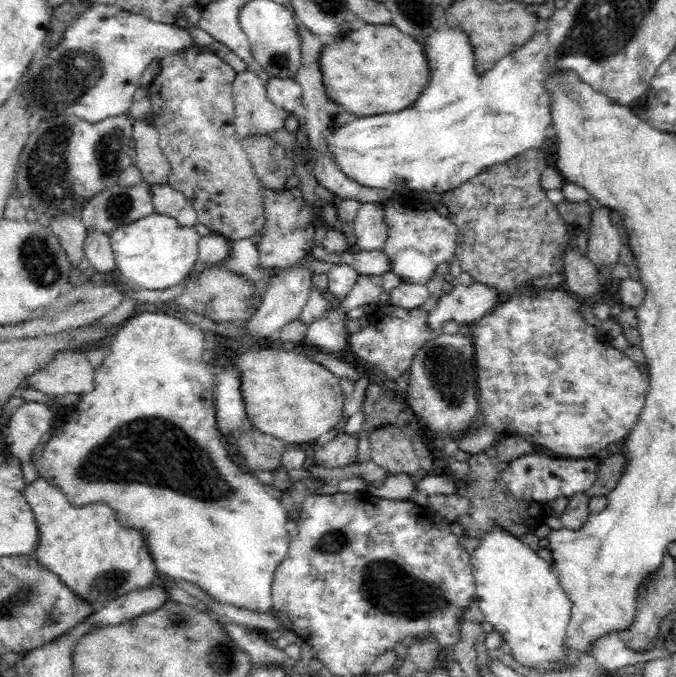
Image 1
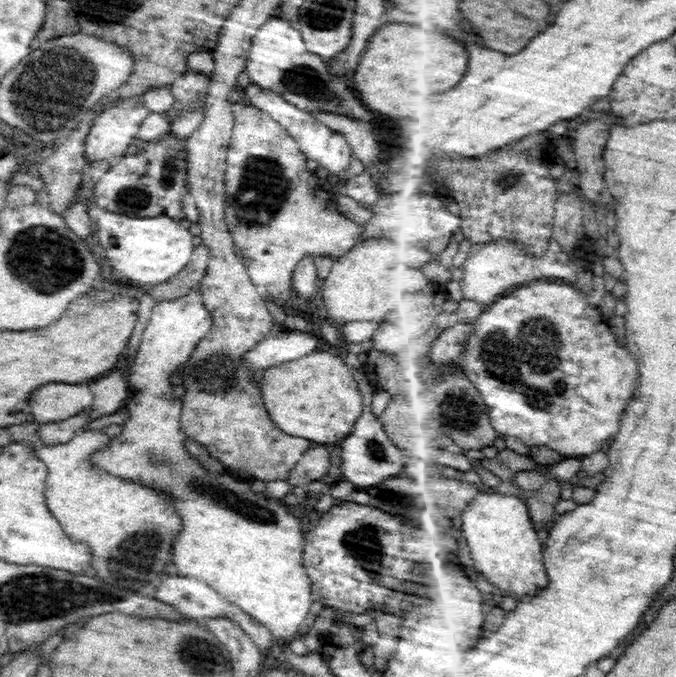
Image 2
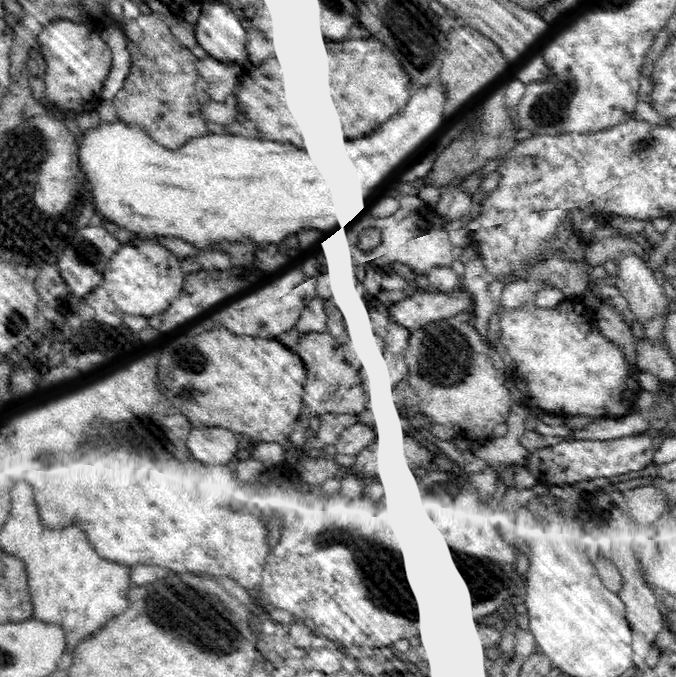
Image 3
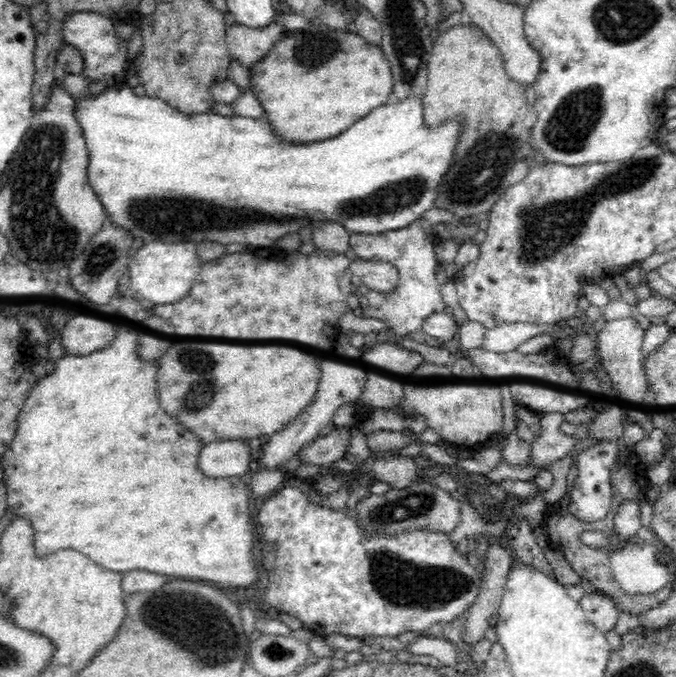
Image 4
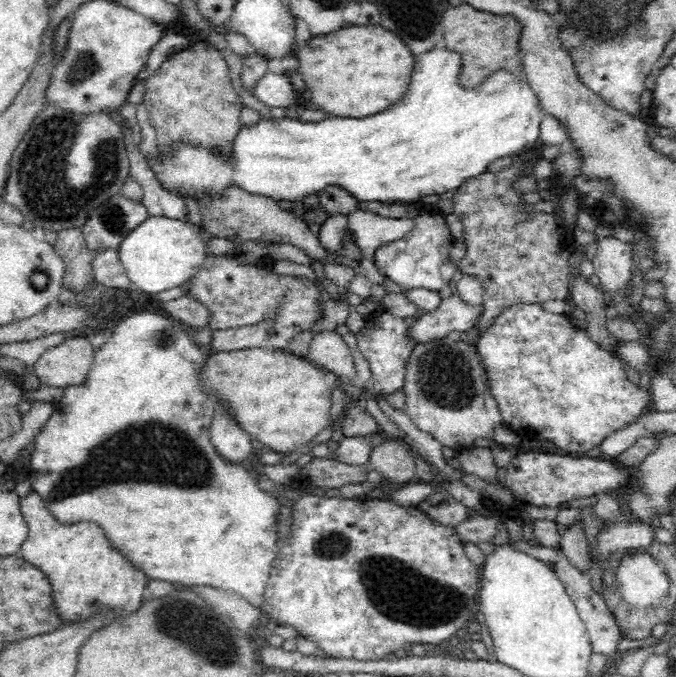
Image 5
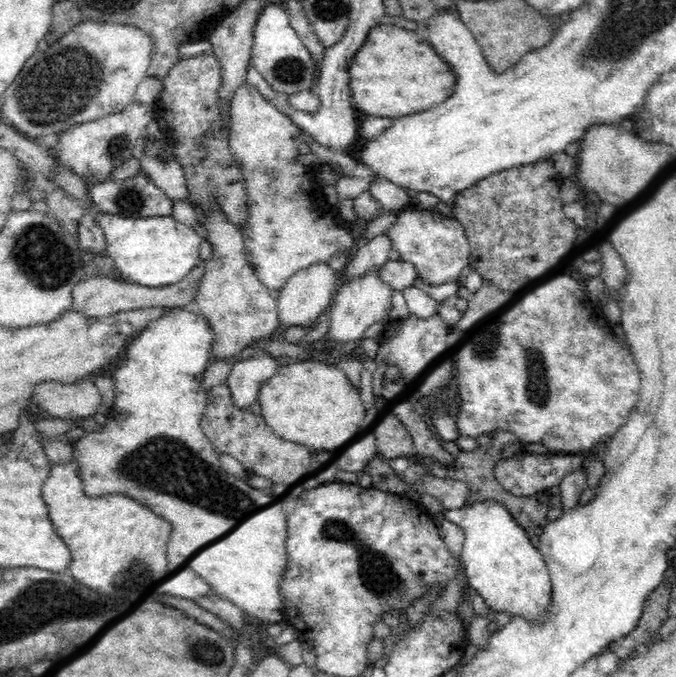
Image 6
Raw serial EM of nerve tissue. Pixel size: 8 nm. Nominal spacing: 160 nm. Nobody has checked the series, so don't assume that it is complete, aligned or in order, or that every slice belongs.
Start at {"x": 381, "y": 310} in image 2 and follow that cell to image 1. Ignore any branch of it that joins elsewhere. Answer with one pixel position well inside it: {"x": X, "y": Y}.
{"x": 329, "y": 335}

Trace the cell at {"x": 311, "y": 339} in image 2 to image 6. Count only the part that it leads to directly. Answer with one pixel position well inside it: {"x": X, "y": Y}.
{"x": 244, "y": 380}

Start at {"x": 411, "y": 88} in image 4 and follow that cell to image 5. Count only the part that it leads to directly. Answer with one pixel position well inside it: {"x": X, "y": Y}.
{"x": 403, "y": 5}

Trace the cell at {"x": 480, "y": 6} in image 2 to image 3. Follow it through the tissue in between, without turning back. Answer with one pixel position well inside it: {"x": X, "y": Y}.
{"x": 476, "y": 77}

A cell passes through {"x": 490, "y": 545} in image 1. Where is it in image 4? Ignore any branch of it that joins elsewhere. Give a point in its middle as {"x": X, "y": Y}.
{"x": 558, "y": 658}

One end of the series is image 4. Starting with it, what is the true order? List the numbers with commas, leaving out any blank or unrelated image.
4, 3, 5, 1, 6, 2

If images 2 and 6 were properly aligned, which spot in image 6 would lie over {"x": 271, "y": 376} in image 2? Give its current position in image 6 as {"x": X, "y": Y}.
{"x": 280, "y": 381}

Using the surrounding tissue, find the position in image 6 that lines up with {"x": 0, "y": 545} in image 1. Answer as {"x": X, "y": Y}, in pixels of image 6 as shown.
{"x": 9, "y": 556}

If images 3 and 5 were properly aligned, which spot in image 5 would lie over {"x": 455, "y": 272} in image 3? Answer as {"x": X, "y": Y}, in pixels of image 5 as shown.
{"x": 448, "y": 297}

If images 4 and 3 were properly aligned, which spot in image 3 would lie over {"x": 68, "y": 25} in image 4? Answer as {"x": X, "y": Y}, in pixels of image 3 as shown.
{"x": 38, "y": 36}

